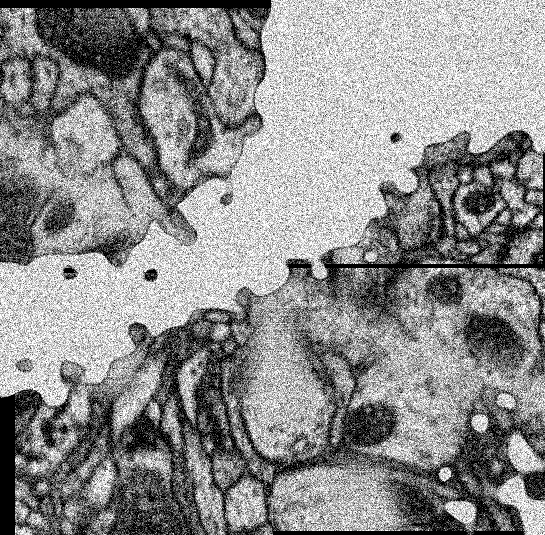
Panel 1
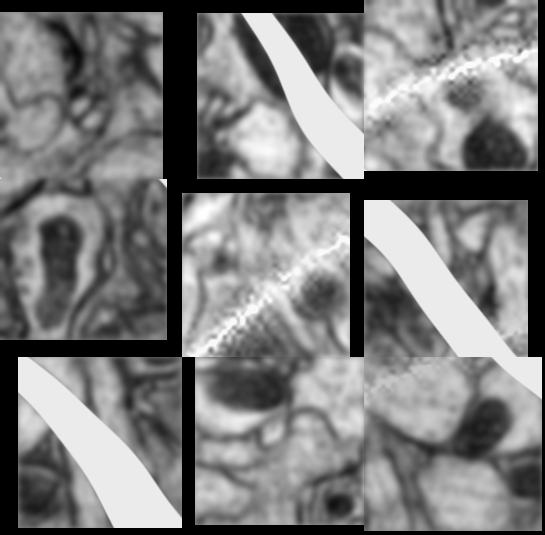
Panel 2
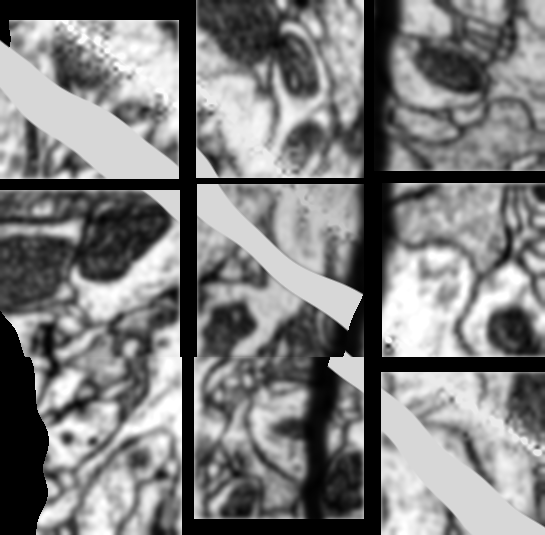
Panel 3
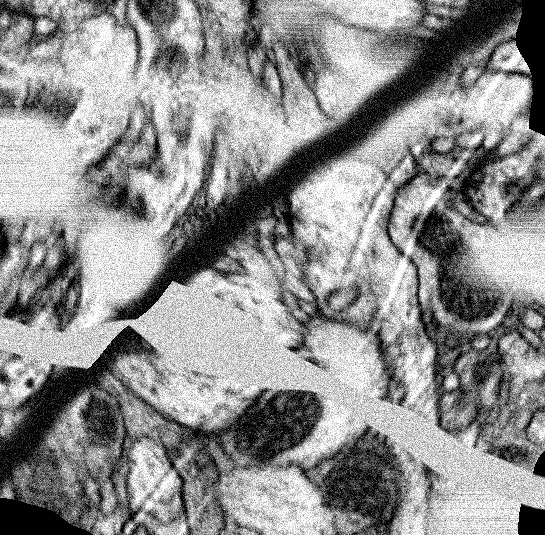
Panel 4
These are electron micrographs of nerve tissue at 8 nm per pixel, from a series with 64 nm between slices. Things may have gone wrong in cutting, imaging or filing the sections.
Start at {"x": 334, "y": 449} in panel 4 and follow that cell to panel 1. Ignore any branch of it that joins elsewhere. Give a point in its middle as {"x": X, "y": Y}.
{"x": 406, "y": 411}

